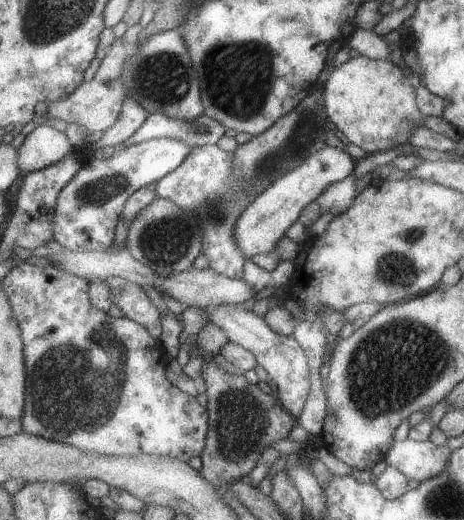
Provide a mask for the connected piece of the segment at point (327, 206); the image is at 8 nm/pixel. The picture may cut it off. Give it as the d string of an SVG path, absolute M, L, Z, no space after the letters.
M354 176L344 177L342 181L336 181L328 185L324 191L316 197L316 201L321 205L321 210L334 211L334 213L344 212L352 205L352 201L357 197L358 189L354 185Z

